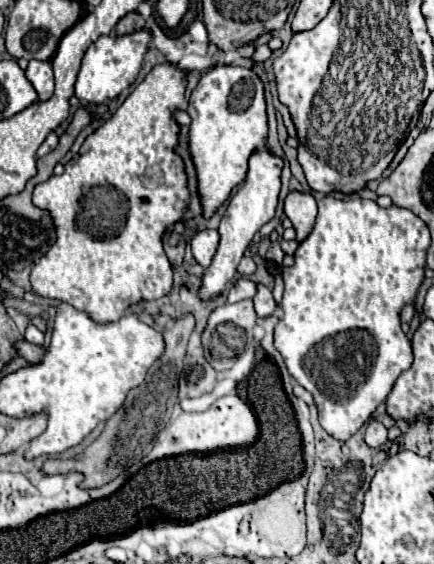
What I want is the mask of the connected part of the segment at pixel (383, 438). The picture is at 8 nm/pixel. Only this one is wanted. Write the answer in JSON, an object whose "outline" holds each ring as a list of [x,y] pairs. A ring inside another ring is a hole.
{"outline":[[[372,420],[368,424],[368,428],[366,428],[366,444],[370,448],[380,448],[386,442],[388,442],[388,430],[380,422]]]}

